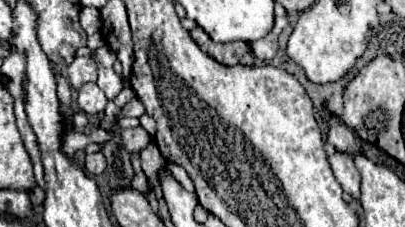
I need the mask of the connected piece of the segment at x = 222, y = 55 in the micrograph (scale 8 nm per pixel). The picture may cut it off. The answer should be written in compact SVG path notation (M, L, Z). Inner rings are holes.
M194 27L190 31L192 39L198 43L198 47L208 53L210 57L214 57L216 61L224 63L224 65L236 65L242 57L242 53L246 51L246 43L244 41L232 41L232 43L226 43L226 45L218 45L214 41L210 41L206 37L206 31L202 27Z

